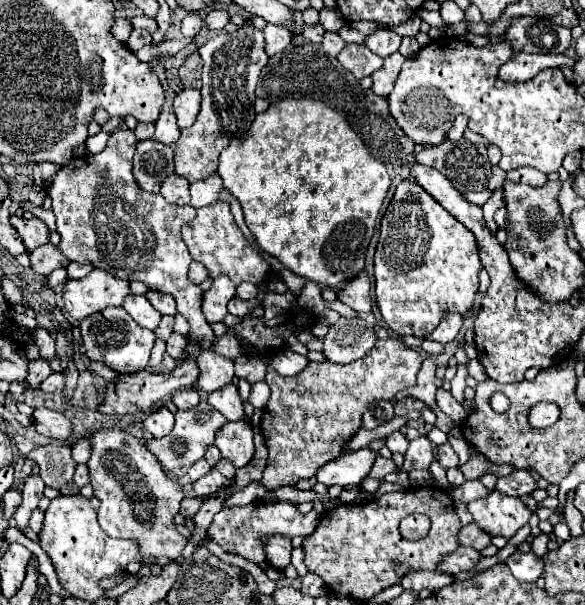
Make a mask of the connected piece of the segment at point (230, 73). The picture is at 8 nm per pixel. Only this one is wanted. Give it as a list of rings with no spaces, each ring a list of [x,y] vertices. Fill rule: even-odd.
[[[244,24],[240,30],[232,32],[232,34],[220,34],[210,38],[206,44],[202,44],[198,48],[202,60],[204,60],[204,68],[202,68],[202,108],[200,114],[196,118],[196,122],[190,128],[182,130],[180,140],[174,144],[174,172],[178,176],[184,176],[190,184],[198,182],[198,180],[206,180],[208,176],[216,174],[218,168],[218,154],[236,138],[242,138],[250,124],[254,122],[254,90],[260,78],[262,68],[268,64],[268,56],[264,52],[264,32],[256,30],[248,24]]]

